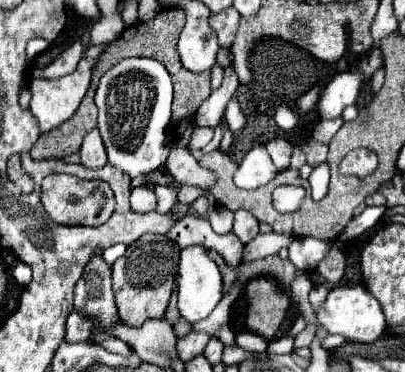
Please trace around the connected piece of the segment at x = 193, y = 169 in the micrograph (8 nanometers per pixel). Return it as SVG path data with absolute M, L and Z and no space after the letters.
M173 147L167 159L167 169L179 185L209 187L215 181L215 173L199 167L199 163L189 155L187 147Z

